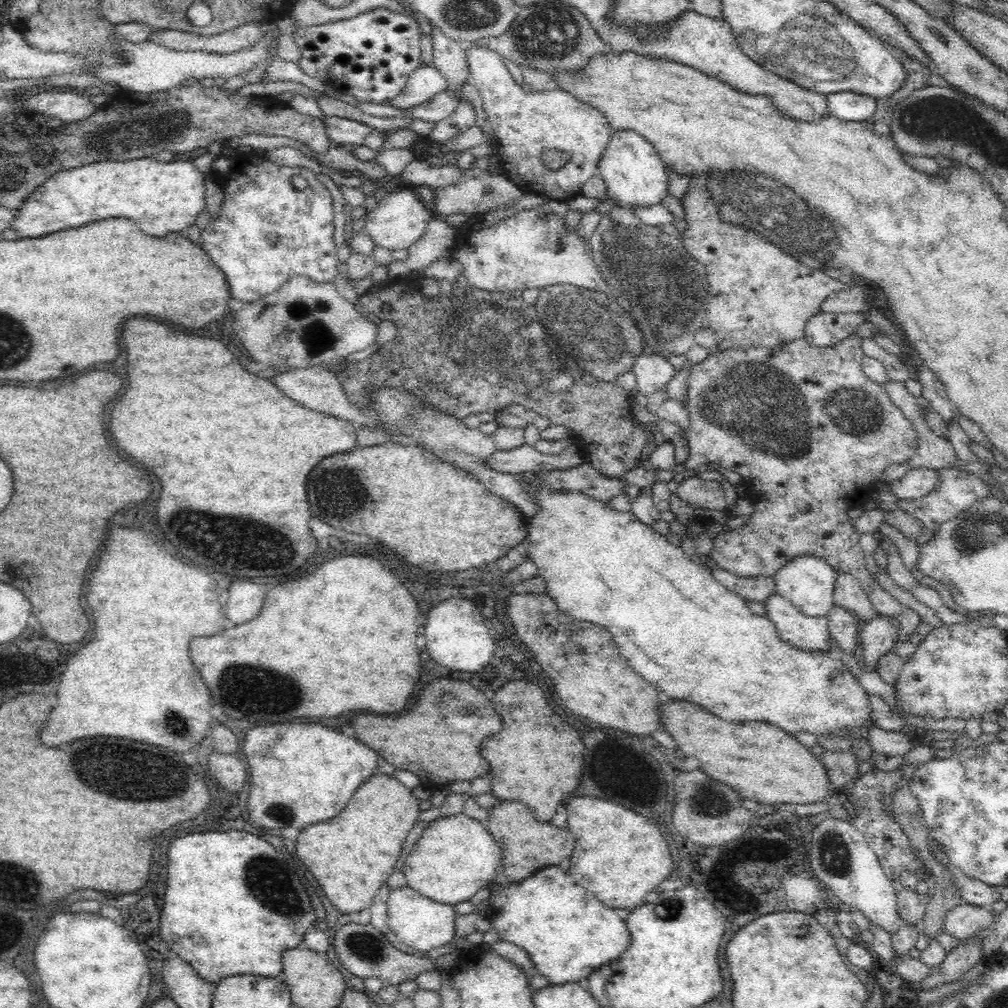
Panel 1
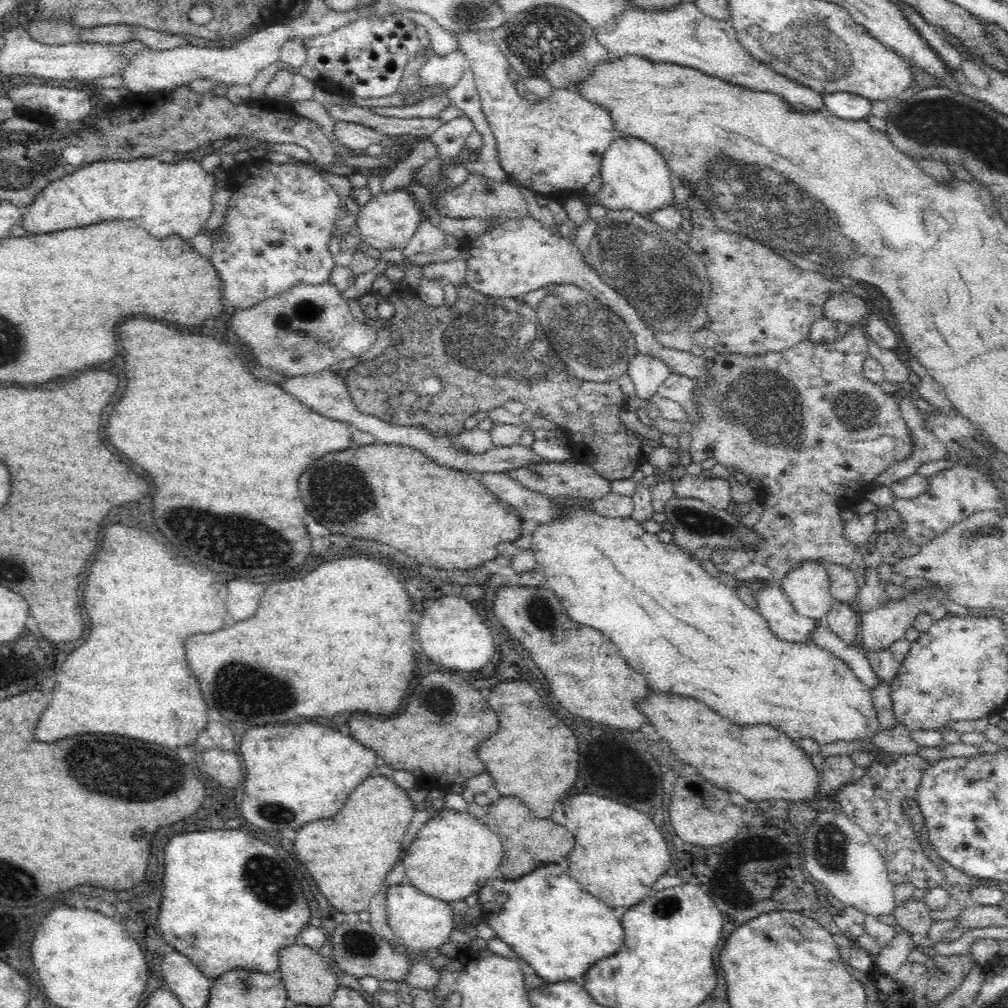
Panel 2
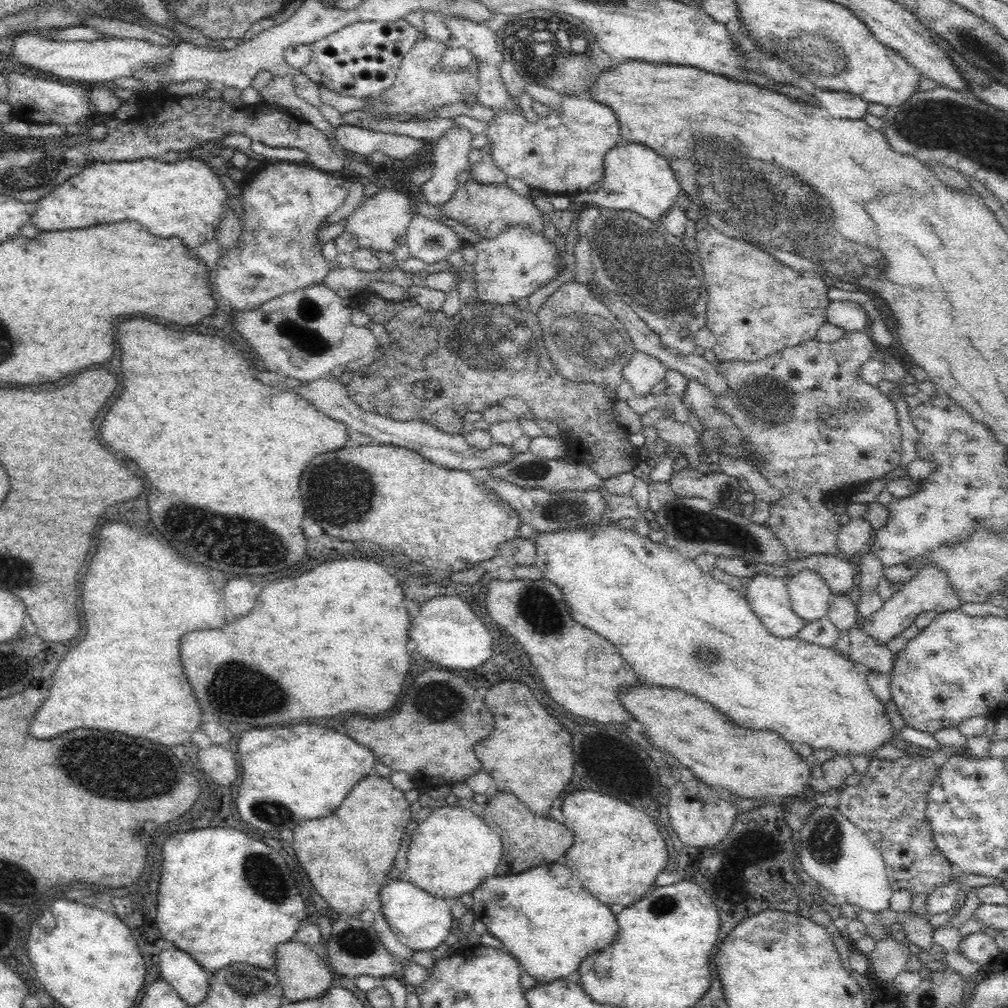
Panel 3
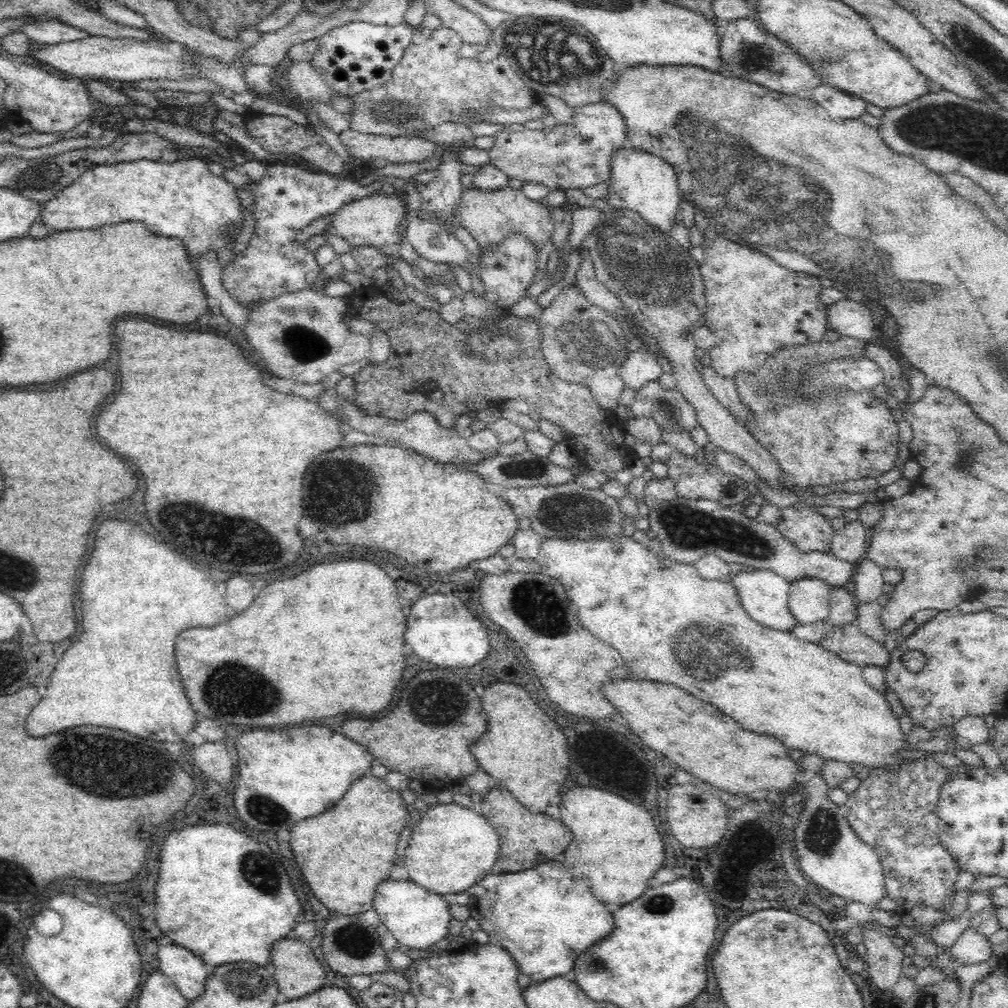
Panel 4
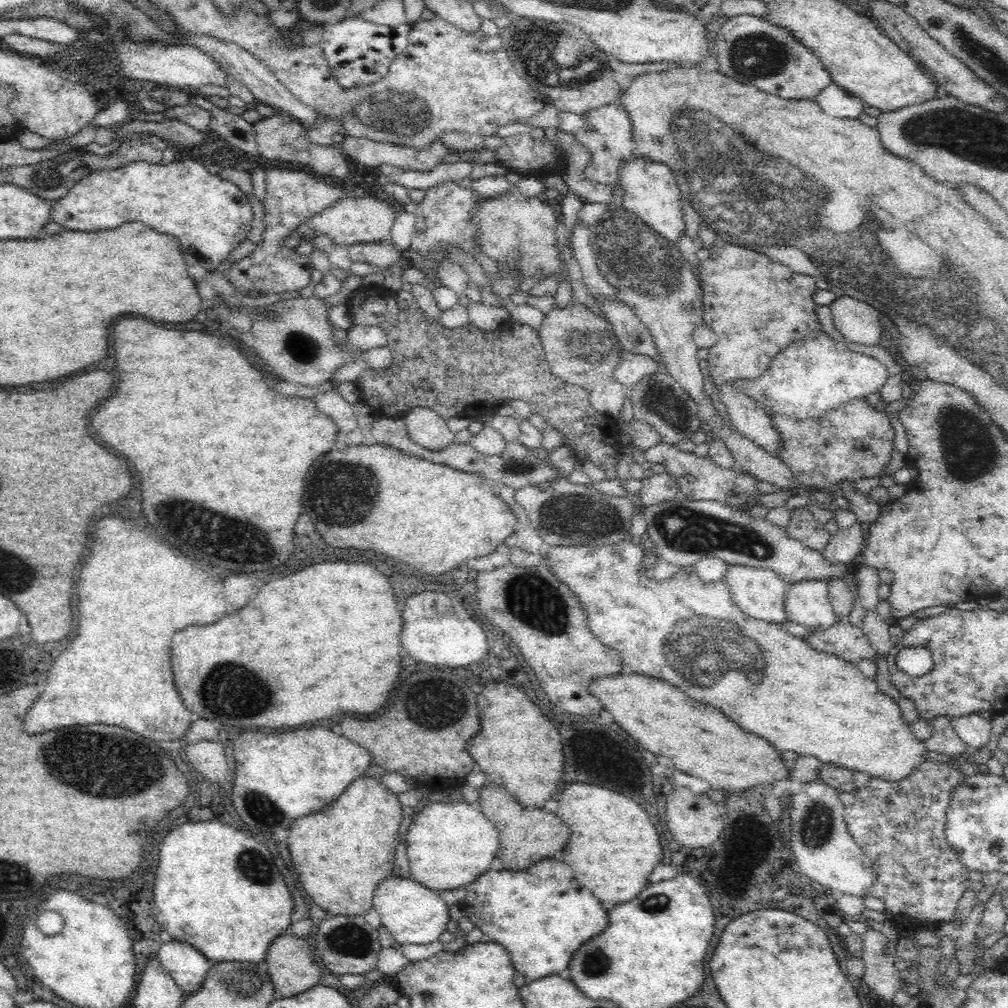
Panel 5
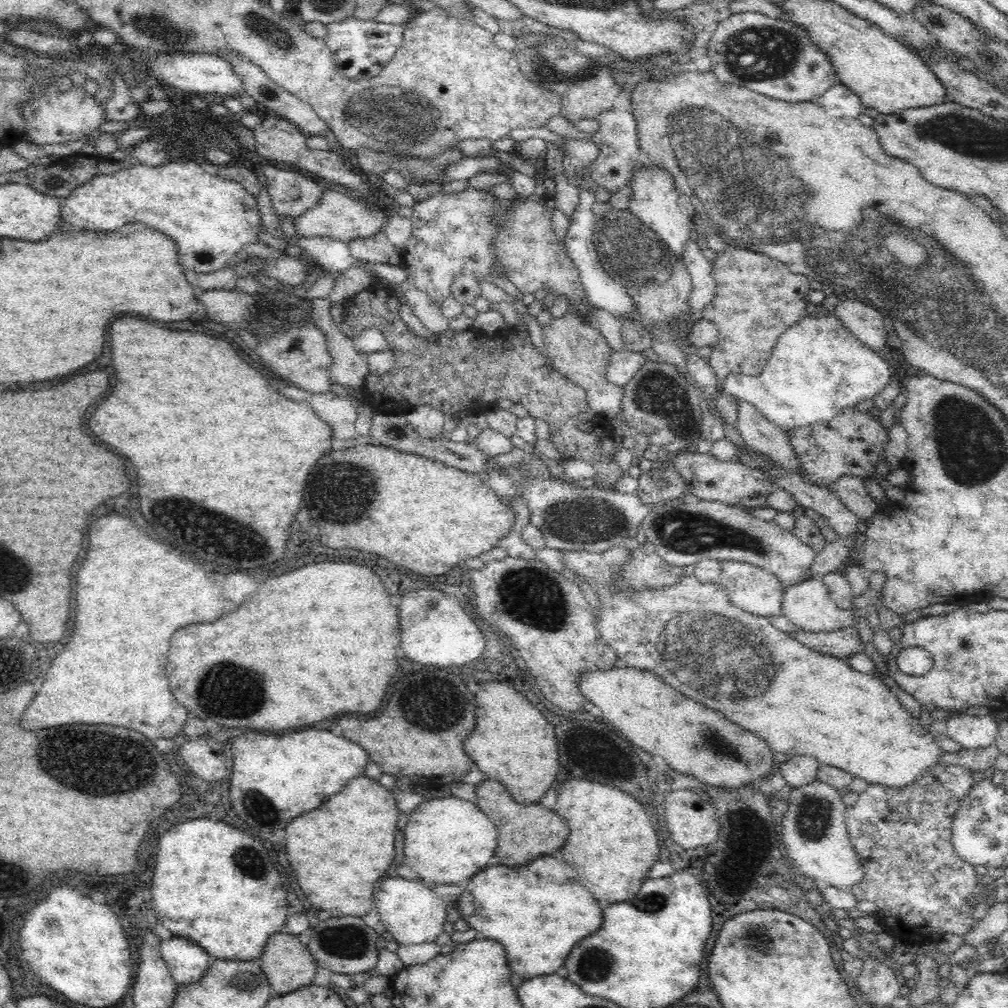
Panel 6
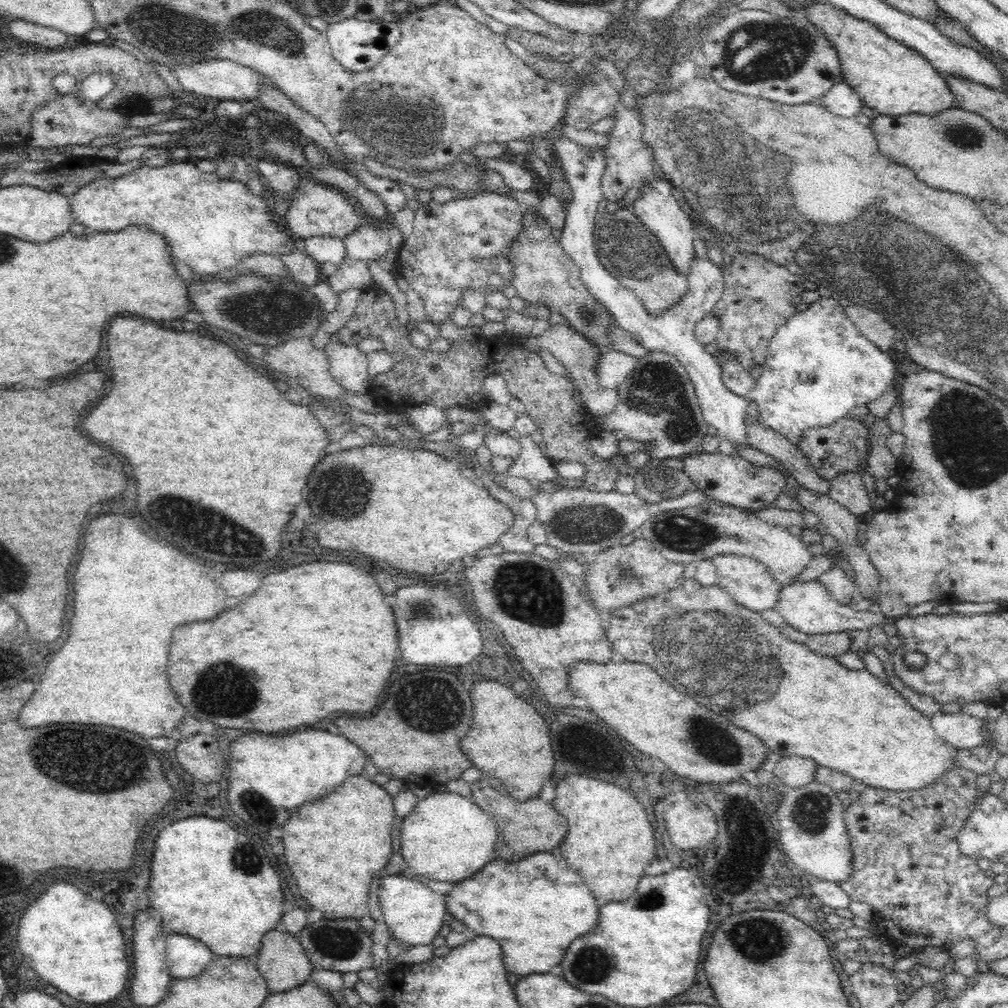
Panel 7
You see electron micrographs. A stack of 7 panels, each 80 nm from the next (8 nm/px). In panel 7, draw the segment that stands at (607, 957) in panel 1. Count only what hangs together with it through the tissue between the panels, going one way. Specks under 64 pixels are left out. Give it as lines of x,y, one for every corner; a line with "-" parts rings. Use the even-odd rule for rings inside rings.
554,851
536,852
518,858
516,862
494,858
477,870
472,878
464,878
454,883
452,890
445,895
445,901
448,919
459,920
476,934
498,940
502,946
506,970
520,976
548,972
552,966
560,964
568,942
584,936
598,922
598,908
584,878
570,870
564,857
558,856

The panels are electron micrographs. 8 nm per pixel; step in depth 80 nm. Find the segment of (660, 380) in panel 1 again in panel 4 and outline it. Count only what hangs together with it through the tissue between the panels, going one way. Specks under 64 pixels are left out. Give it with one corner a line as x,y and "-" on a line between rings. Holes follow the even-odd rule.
630,351
626,362
619,368
619,375
626,387
640,390
646,382
656,380
662,373
662,366
652,353

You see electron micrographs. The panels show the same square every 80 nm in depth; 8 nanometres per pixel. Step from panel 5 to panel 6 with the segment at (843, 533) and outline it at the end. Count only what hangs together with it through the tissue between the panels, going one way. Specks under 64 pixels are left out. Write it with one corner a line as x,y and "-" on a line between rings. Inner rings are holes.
851,534
845,539
837,538
832,543
826,543
825,547
816,553
814,562
808,570
808,578
820,578
828,572
842,568
854,546
854,540
856,540
855,534

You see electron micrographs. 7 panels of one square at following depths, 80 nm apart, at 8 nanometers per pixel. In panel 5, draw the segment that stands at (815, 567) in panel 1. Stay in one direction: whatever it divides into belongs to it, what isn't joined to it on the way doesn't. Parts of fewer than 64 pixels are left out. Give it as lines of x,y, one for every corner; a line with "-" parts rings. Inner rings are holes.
814,579
789,584
784,611
790,621
814,631
842,622
830,602
826,580

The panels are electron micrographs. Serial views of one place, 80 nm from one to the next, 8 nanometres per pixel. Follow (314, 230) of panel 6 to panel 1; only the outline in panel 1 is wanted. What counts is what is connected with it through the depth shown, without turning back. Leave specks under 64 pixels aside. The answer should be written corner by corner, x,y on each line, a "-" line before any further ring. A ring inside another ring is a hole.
410,190
390,192
377,203
376,208
366,208
363,232
372,239
376,247
392,251
408,249
426,233
428,221
435,216
431,206
423,203
418,194

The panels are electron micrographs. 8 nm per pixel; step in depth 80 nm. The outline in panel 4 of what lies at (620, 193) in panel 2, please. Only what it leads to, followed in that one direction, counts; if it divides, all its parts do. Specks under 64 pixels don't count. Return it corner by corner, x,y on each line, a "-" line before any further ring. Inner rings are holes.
626,147
612,158
611,179
608,183
606,203
615,209
632,210
651,226
670,236
683,202
677,176
671,164
656,155

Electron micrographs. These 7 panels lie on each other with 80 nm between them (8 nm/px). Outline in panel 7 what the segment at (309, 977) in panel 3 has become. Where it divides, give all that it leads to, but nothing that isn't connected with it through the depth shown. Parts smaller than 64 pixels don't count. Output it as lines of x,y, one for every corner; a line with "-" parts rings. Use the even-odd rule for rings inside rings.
275,928
260,938
260,950
253,959
272,993
304,984
313,970
295,935

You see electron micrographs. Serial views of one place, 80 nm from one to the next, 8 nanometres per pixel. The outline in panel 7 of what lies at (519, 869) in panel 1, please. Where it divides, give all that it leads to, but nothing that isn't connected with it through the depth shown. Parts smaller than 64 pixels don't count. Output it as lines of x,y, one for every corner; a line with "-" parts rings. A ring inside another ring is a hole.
492,777
477,780
471,783
471,792
471,801
480,806
496,823
498,835
495,841
495,854
508,862
516,862
518,858
540,851
557,852
562,838
568,833
566,818
558,814
550,804
546,804
538,796
520,801
508,793
501,780

